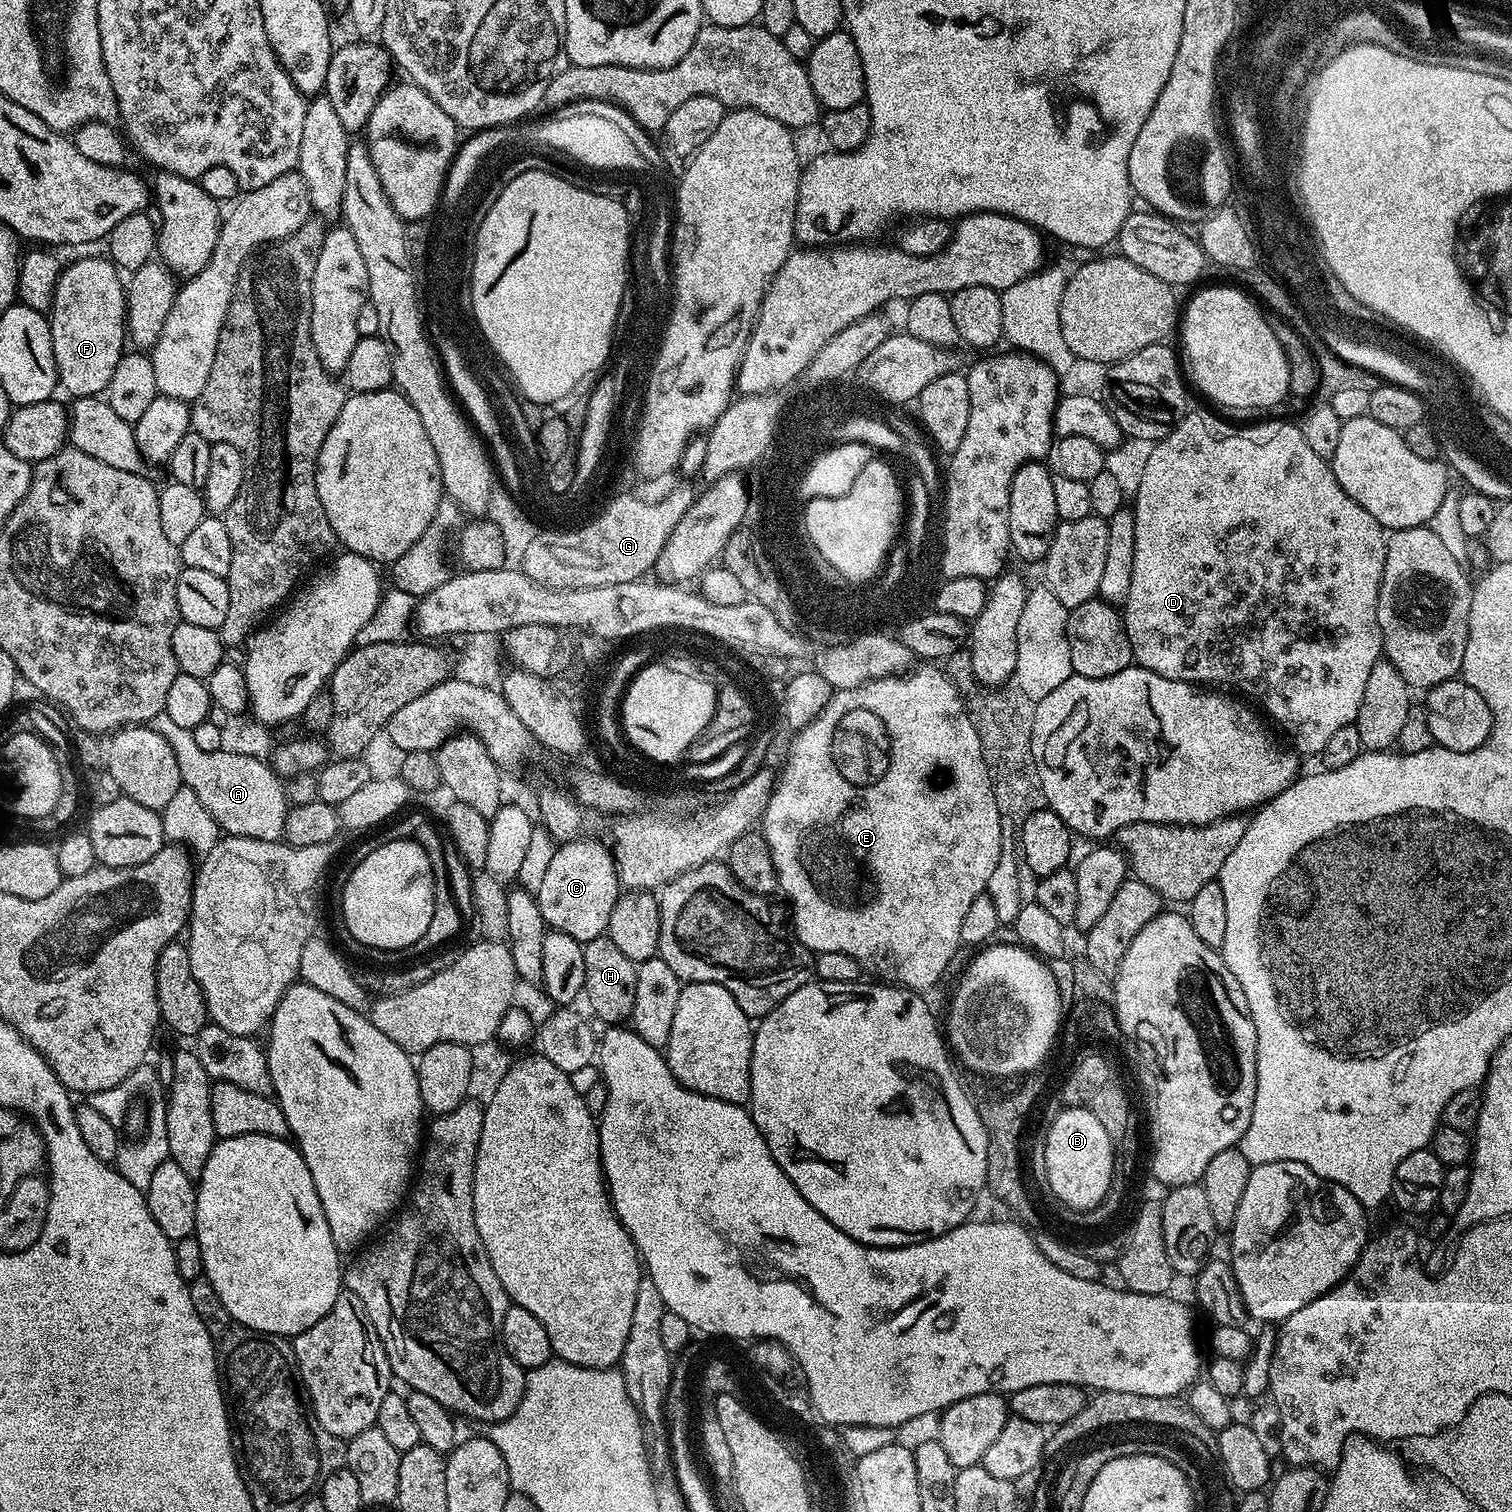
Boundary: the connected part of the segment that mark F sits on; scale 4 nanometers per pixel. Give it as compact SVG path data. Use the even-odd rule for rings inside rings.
M103 255L100 256L76 260L69 268L67 265L61 271L50 313L56 379L59 387L65 388L72 398L100 396L108 387L114 366L118 366L118 362L126 354L126 284L122 279L121 269Z

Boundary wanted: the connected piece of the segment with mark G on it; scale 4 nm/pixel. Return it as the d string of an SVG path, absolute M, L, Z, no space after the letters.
M682 482L677 488L669 490L665 496L657 500L647 500L636 492L626 491L620 494L616 502L612 502L608 515L603 519L592 523L592 527L584 528L584 531L576 532L575 538L566 536L549 536L546 531L541 531L526 548L525 558L522 563L522 571L538 584L545 584L548 588L597 588L598 586L614 586L618 582L630 582L639 580L645 574L651 573L656 567L658 554L662 554L662 546L666 546L666 538L682 522L686 510L694 499L691 483Z

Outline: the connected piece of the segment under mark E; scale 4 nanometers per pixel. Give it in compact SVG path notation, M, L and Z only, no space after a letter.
M924 662L919 666L913 667L911 670L899 676L884 676L881 680L871 680L870 682L859 684L853 688L842 688L833 691L830 702L826 702L824 709L822 709L808 725L799 729L799 731L793 735L796 737L793 738L792 745L788 748L788 761L785 762L784 769L779 769L776 787L772 790L772 797L766 806L762 821L762 835L772 855L774 870L776 871L776 882L779 891L781 893L784 891L785 897L783 896L783 899L790 905L790 927L795 939L799 941L809 953L841 952L842 954L850 954L850 958L854 958L859 962L861 969L868 971L869 968L872 972L892 972L893 978L891 977L891 979L895 981L897 985L913 990L924 990L920 988L934 987L935 984L943 978L944 971L951 966L952 959L956 956L956 951L961 951L960 935L962 934L962 918L966 918L966 910L970 910L974 898L978 898L985 889L989 887L990 881L992 880L992 868L996 865L1000 857L1000 840L1006 834L1005 829L1000 829L1002 817L998 810L998 803L995 801L994 790L992 789L992 774L987 762L984 761L982 742L978 738L978 734L974 730L974 726L968 717L965 697L954 686L954 682L949 678L948 673L943 667L937 666L932 662Z

